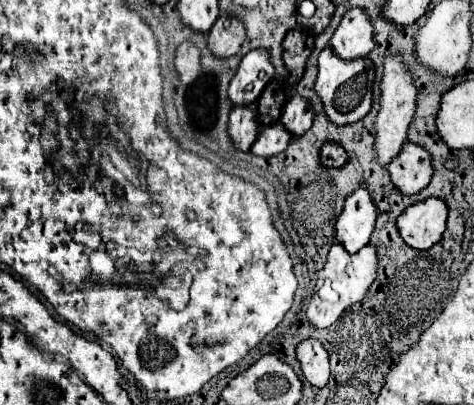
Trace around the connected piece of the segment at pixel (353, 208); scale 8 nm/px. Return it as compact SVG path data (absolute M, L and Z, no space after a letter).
M365 182L345 200L345 208L337 218L335 240L345 246L347 252L357 252L369 242L377 222L377 204Z

